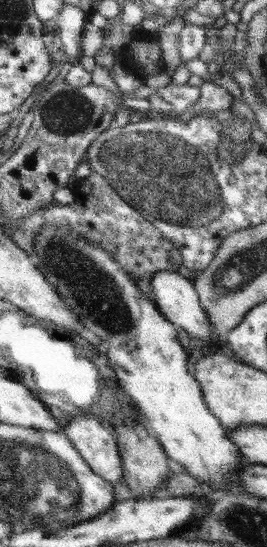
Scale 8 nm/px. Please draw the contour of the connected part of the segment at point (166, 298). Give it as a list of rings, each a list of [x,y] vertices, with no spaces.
[[[161,270],[153,274],[151,287],[158,310],[172,324],[180,325],[198,340],[207,339],[211,342],[217,337],[199,303],[192,278],[173,270]]]

